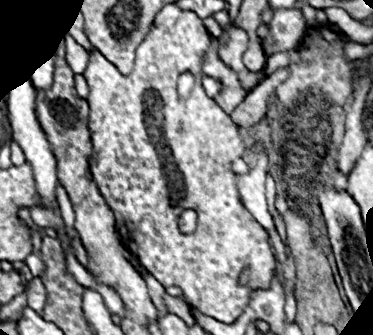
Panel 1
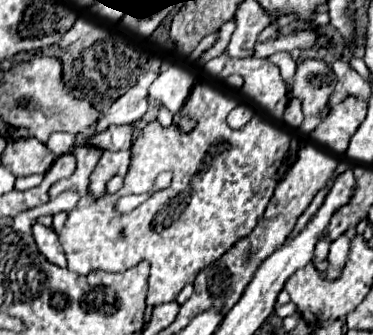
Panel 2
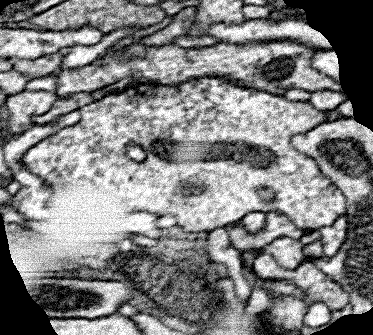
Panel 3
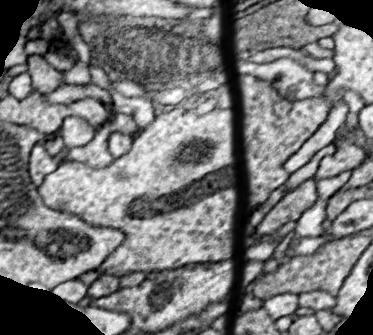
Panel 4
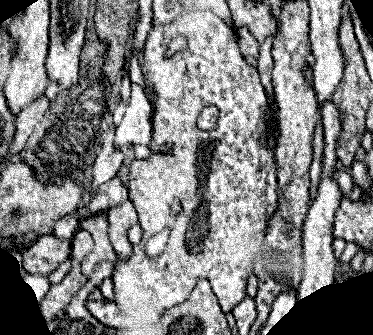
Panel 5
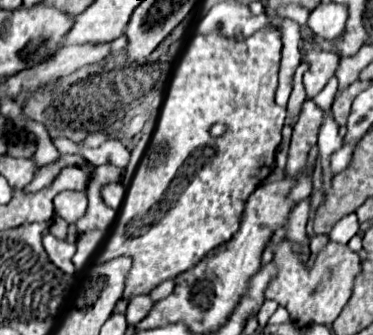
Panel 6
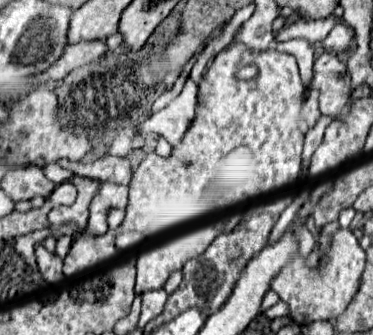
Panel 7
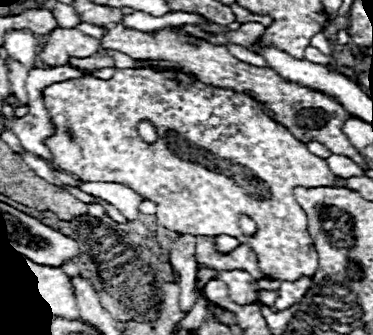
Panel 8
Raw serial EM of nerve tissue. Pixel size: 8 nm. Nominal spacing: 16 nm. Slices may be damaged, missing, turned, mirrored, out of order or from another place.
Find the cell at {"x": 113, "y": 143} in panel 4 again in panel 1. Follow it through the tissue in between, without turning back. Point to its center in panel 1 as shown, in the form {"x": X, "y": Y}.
{"x": 212, "y": 88}

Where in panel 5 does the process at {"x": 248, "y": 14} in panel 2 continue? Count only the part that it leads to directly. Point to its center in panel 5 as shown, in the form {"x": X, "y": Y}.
{"x": 166, "y": 6}

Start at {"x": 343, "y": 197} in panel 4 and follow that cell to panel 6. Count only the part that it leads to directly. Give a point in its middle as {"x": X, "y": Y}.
{"x": 342, "y": 104}

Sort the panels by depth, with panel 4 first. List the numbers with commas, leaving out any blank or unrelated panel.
4, 6, 3, 8, 1, 7, 5, 2

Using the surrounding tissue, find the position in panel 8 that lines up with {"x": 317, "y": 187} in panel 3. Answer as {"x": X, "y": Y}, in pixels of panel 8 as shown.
{"x": 296, "y": 241}

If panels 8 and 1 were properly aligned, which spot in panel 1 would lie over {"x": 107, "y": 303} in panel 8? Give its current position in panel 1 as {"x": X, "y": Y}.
{"x": 339, "y": 130}

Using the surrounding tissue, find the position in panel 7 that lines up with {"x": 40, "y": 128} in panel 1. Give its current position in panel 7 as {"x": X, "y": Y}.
{"x": 233, "y": 294}

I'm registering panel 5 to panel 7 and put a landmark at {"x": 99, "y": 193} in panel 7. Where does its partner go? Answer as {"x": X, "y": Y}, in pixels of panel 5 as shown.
{"x": 108, "y": 222}

